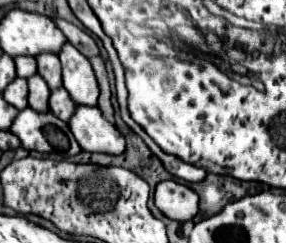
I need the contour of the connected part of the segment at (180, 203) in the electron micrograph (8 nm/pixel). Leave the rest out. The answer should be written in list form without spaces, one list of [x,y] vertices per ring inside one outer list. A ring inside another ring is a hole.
[[[160,181],[154,193],[154,205],[168,217],[178,223],[190,221],[198,213],[198,195],[182,183]]]

